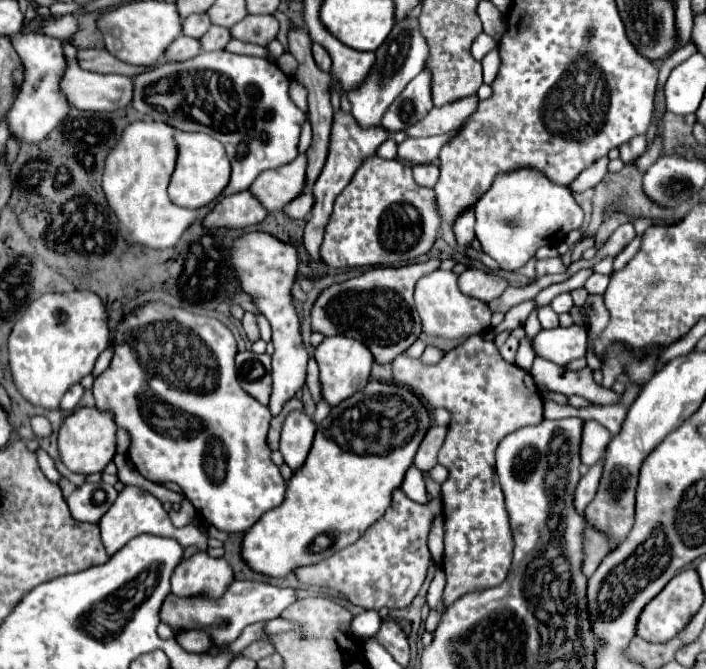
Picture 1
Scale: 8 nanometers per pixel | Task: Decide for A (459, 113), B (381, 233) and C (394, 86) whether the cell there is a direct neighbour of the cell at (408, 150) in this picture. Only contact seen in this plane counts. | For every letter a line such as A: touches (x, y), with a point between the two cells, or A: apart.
A: touches (428, 136)
B: touches (404, 161)
C: apart

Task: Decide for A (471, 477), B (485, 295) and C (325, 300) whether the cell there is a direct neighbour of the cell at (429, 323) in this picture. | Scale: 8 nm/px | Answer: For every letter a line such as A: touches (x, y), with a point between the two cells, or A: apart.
A: touches (468, 336)
B: touches (467, 294)
C: touches (414, 300)

